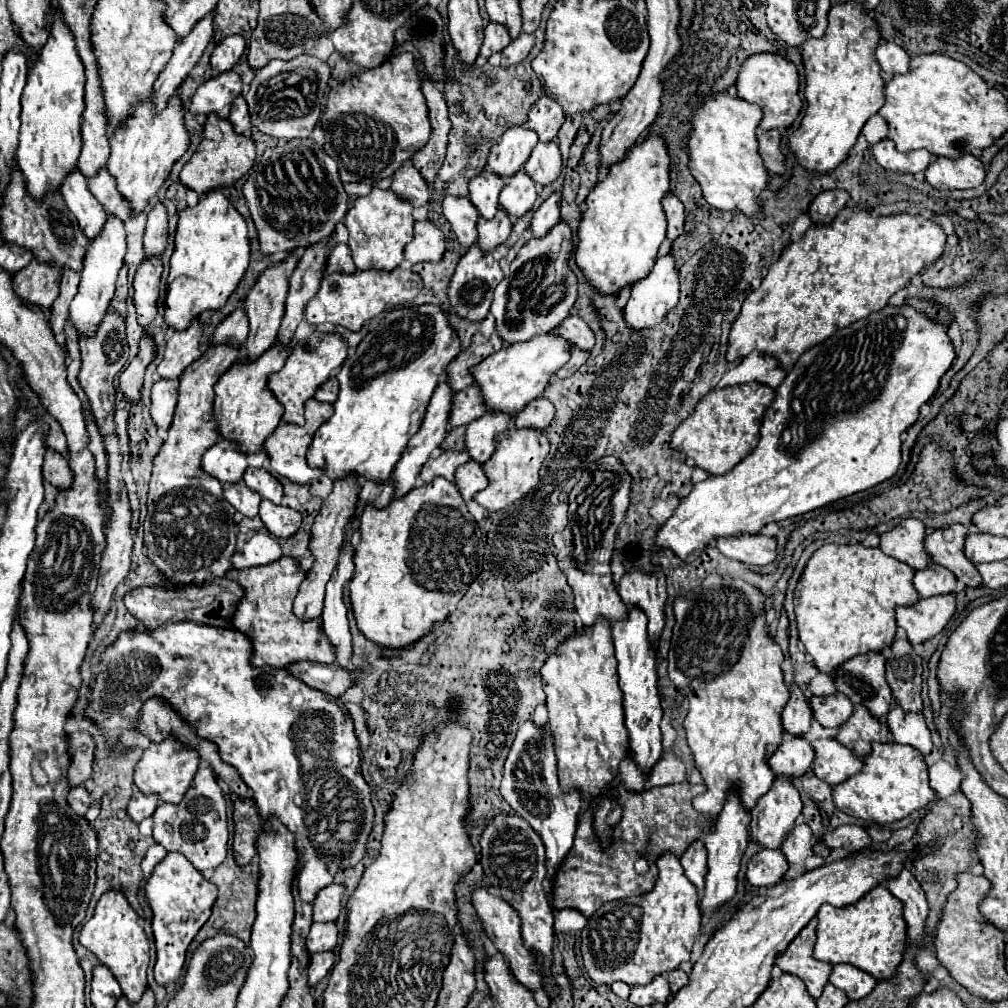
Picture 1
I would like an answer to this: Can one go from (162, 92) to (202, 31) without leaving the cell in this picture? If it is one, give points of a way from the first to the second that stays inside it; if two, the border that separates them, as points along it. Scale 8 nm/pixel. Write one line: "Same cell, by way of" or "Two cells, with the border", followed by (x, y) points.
Same cell, by way of (176, 65)

